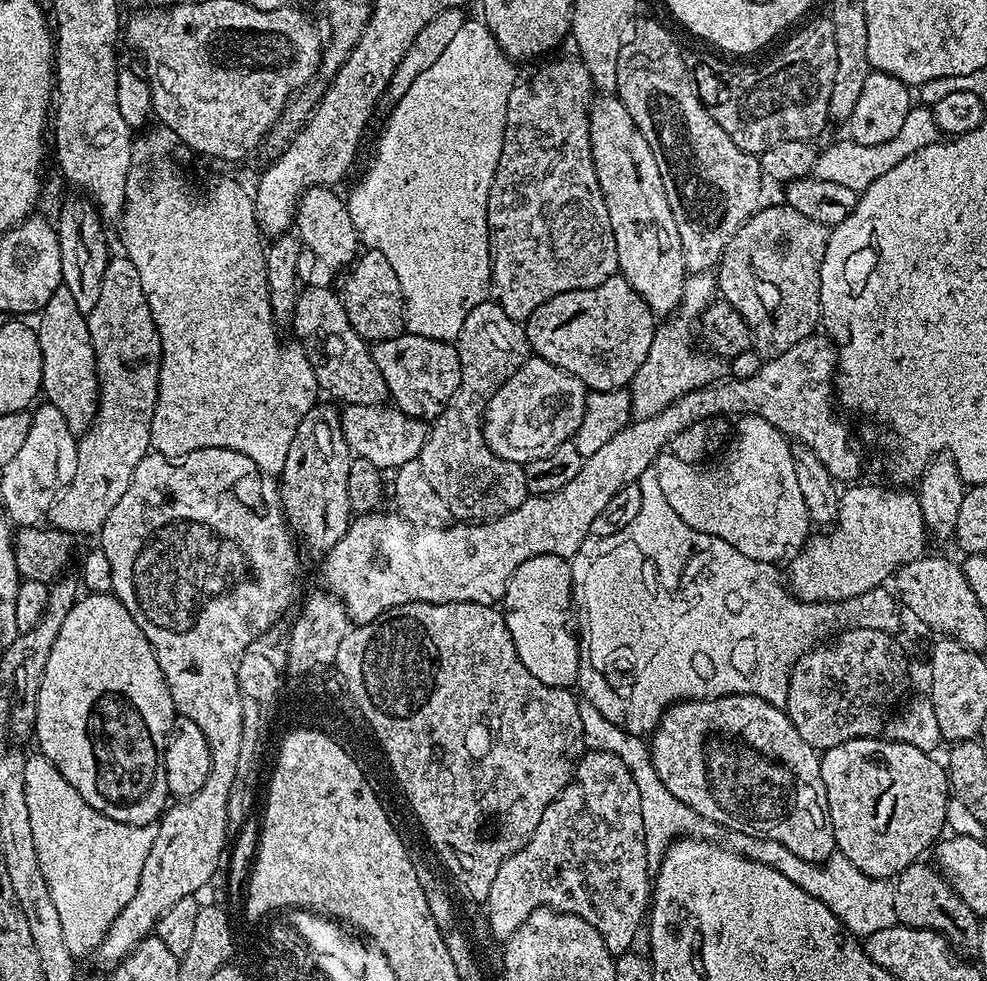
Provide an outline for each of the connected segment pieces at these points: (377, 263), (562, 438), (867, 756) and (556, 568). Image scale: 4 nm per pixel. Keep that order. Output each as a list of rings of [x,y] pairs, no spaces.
[[[365,251],[347,269],[346,275],[348,277],[344,280],[342,303],[346,310],[346,318],[356,331],[356,335],[365,342],[392,340],[401,335],[406,328],[404,302],[398,278],[390,264],[386,262],[386,258],[380,252]]]
[[[532,358],[529,364],[517,367],[484,407],[484,444],[502,461],[531,466],[536,460],[556,454],[560,444],[567,445],[576,435],[585,399],[586,389],[575,376],[542,359]]]
[[[864,736],[861,740],[851,740],[850,742],[842,742],[833,748],[823,749],[820,756],[820,775],[818,777],[819,783],[822,785],[822,796],[826,801],[826,815],[828,823],[832,829],[832,838],[834,841],[834,848],[837,853],[841,852],[846,859],[849,860],[851,867],[855,871],[860,872],[863,876],[871,876],[874,880],[888,880],[895,878],[909,868],[914,863],[921,859],[920,856],[924,851],[931,849],[933,845],[941,839],[942,833],[940,831],[944,828],[944,819],[948,816],[948,800],[950,804],[950,789],[946,779],[946,772],[943,767],[940,768],[932,761],[933,757],[927,752],[918,750],[909,744],[899,744],[896,740],[889,740],[887,738],[873,738],[871,736]]]
[[[539,556],[522,562],[522,566],[514,570],[508,589],[504,591],[502,615],[509,641],[516,648],[516,659],[529,676],[533,676],[538,683],[552,688],[571,689],[571,684],[577,683],[576,675],[581,675],[582,672],[582,652],[581,649],[576,649],[578,636],[568,629],[568,608],[570,612],[572,607],[572,573],[565,557],[562,556]]]

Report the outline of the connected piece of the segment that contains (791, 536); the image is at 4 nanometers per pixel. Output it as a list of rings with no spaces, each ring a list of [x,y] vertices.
[[[742,416],[735,424],[732,449],[709,468],[703,468],[703,463],[700,462],[679,460],[677,456],[661,454],[654,465],[654,487],[663,494],[665,502],[672,507],[676,517],[695,532],[725,540],[746,558],[759,560],[761,565],[768,566],[771,560],[780,560],[784,555],[787,557],[793,549],[804,547],[804,541],[810,535],[810,521],[801,493],[792,477],[793,455],[788,452],[789,441],[761,416]]]

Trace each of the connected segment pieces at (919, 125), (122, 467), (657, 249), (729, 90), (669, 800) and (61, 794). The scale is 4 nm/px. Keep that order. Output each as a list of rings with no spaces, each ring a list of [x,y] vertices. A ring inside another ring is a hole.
[[[914,106],[906,114],[906,122],[902,122],[902,130],[890,142],[882,142],[878,146],[862,146],[856,144],[850,138],[843,138],[837,144],[832,144],[828,149],[821,151],[816,158],[816,165],[812,167],[812,176],[817,180],[832,182],[838,186],[846,186],[851,192],[861,193],[865,188],[882,178],[886,170],[898,166],[902,158],[910,158],[918,150],[935,144],[938,139],[938,131],[933,122],[931,111],[924,106]]]
[[[109,262],[104,271],[102,278],[102,286],[98,290],[98,303],[94,306],[94,310],[86,313],[88,321],[88,342],[92,345],[94,358],[96,359],[96,386],[98,389],[98,403],[96,405],[96,414],[92,418],[92,426],[87,432],[79,437],[76,445],[76,469],[74,470],[74,478],[68,483],[64,489],[58,494],[58,498],[54,502],[54,506],[50,506],[46,520],[51,527],[59,532],[67,532],[73,537],[88,536],[99,533],[100,527],[106,522],[106,518],[110,518],[110,510],[114,510],[114,506],[118,506],[122,494],[126,494],[126,486],[130,486],[130,478],[134,474],[134,470],[138,466],[138,462],[142,462],[142,458],[149,455],[152,439],[150,438],[150,426],[154,418],[154,406],[156,405],[156,387],[158,386],[158,378],[160,377],[160,339],[156,333],[156,327],[152,321],[150,314],[150,306],[144,297],[144,291],[140,285],[140,279],[136,277],[134,266],[127,262]]]
[[[596,98],[588,114],[592,166],[602,197],[602,212],[616,247],[619,275],[644,300],[648,311],[664,318],[682,298],[684,262],[674,239],[672,215],[660,188],[660,175],[651,150],[618,98]]]
[[[824,18],[806,25],[801,32],[795,32],[781,46],[777,56],[770,57],[757,68],[735,68],[732,64],[719,64],[716,60],[698,65],[696,72],[694,68],[694,80],[698,85],[699,95],[712,113],[712,121],[724,131],[730,142],[734,142],[734,146],[746,153],[759,154],[770,146],[778,146],[778,142],[811,141],[816,138],[812,136],[818,135],[824,127],[829,127],[830,90],[834,90],[834,74],[838,70],[838,46],[834,42],[834,26],[831,19]]]
[[[612,730],[608,736],[607,747],[615,752],[617,756],[624,759],[624,764],[628,767],[628,773],[632,776],[632,781],[636,783],[636,789],[640,795],[640,817],[644,823],[642,835],[644,838],[644,851],[648,853],[649,861],[659,861],[660,857],[668,850],[668,845],[673,843],[677,838],[683,837],[688,828],[688,816],[690,809],[684,805],[681,800],[674,798],[664,786],[660,784],[660,779],[652,770],[649,753],[646,751],[646,744],[639,736],[629,736],[623,730]]]
[[[35,755],[24,761],[30,830],[34,830],[38,862],[58,910],[58,922],[62,924],[70,954],[83,958],[87,952],[99,949],[110,925],[126,902],[134,898],[146,854],[150,854],[158,830],[156,824],[123,824],[106,818],[85,802],[44,755]]]

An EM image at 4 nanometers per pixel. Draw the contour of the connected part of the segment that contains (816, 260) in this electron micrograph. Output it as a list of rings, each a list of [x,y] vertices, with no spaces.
[[[787,202],[761,207],[726,242],[720,256],[718,292],[750,333],[751,347],[764,360],[786,354],[790,346],[817,331],[820,314],[820,267],[829,229],[798,214]]]

